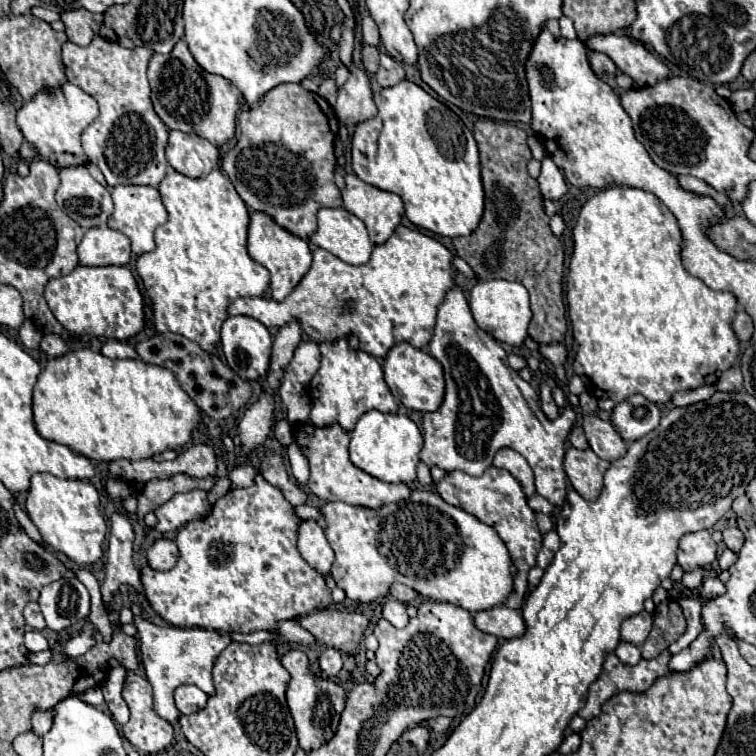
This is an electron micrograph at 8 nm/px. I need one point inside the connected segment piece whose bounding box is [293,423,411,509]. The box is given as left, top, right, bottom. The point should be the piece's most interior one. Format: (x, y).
(333, 477)

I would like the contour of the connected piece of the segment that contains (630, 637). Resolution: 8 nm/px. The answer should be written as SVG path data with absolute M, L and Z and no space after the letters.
M641 611L641 613L631 615L629 619L625 619L625 623L621 625L621 639L627 641L627 643L643 645L651 627L653 627L653 613Z

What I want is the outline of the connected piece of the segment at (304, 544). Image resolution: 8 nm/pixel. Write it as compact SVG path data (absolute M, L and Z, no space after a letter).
M305 521L301 525L301 531L299 531L299 541L297 541L297 547L303 555L303 559L315 567L317 571L321 571L323 575L327 575L327 587L335 587L333 579L329 577L329 569L333 565L333 549L323 533L323 529L317 525L317 521Z

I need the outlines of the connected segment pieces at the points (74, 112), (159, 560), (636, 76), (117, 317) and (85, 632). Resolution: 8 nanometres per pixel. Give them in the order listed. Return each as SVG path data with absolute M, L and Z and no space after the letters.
M65 81L61 87L43 87L37 91L35 97L19 109L17 125L25 139L37 147L41 157L49 159L55 167L67 167L73 163L87 163L87 155L81 147L81 131L97 117L97 113L97 101L81 87Z
M159 539L147 549L147 561L153 569L167 571L177 563L177 559L179 559L179 549L171 539Z
M597 33L591 35L585 45L593 51L605 53L613 59L613 63L619 67L619 71L633 77L633 81L641 87L653 85L661 79L669 77L669 69L655 59L643 43L635 41L629 35L615 35L615 33Z
M79 265L69 275L49 279L45 299L51 313L71 335L89 333L107 339L129 339L143 329L143 297L127 267Z
M85 623L85 627L81 629L81 635L79 637L73 637L67 645L65 645L65 655L67 657L79 657L83 655L85 651L89 651L89 647L93 647L93 633L97 629L91 625L91 623Z

